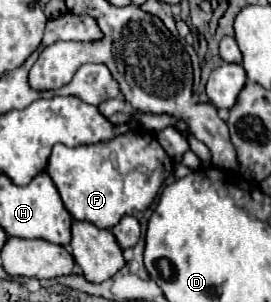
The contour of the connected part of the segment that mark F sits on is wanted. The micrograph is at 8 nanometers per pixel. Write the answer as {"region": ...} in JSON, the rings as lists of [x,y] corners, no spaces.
{"region":[[[126,131],[94,145],[56,145],[46,167],[68,213],[74,219],[94,223],[100,229],[114,227],[124,215],[146,211],[172,171],[172,159],[150,133],[140,131]]]}

